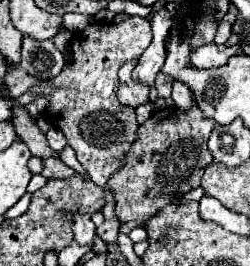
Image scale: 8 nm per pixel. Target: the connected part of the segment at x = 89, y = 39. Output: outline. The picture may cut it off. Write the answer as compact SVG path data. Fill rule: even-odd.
M129 16L127 20L115 22L93 22L85 30L75 32L71 38L73 48L73 64L67 64L57 78L45 80L35 84L31 90L41 90L43 96L51 102L45 110L47 122L51 126L61 128L67 136L67 144L75 150L77 160L89 172L89 178L95 186L105 190L105 222L97 226L97 234L109 244L117 240L119 234L119 218L115 214L115 196L111 188L107 188L109 178L123 168L125 156L131 150L133 142L137 140L137 118L135 108L123 106L117 100L117 86L119 68L141 56L151 42L151 24L145 18Z

